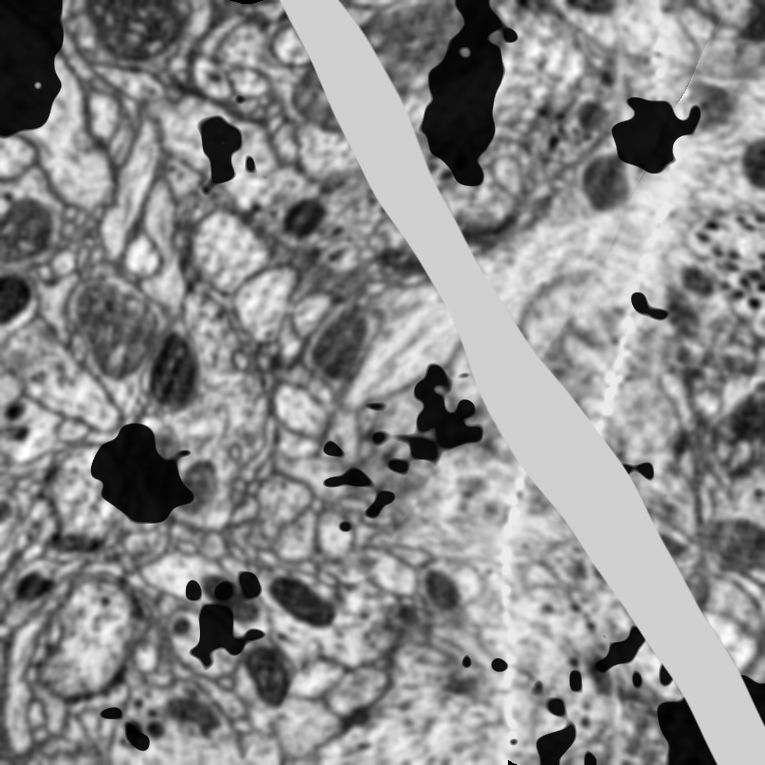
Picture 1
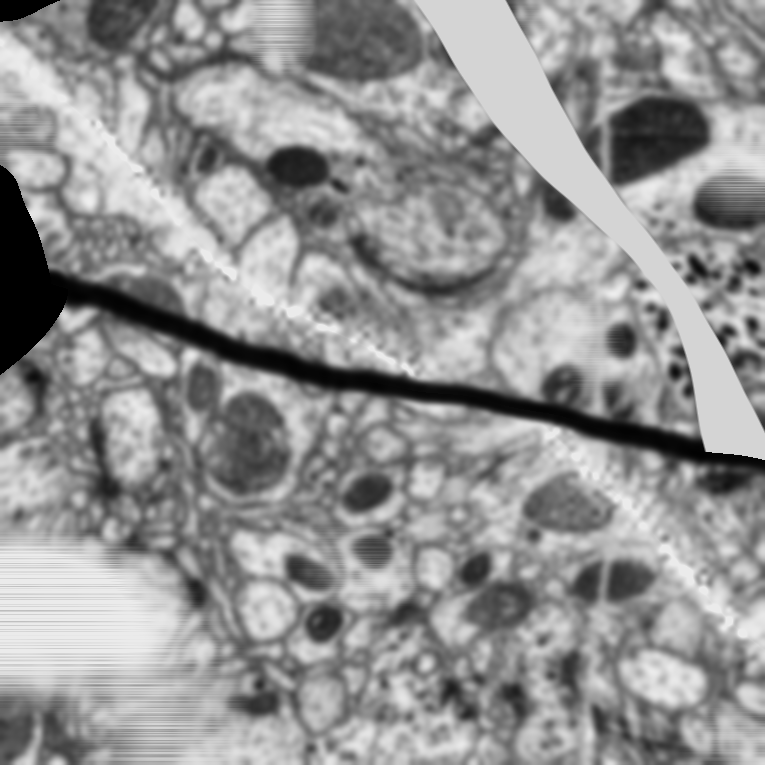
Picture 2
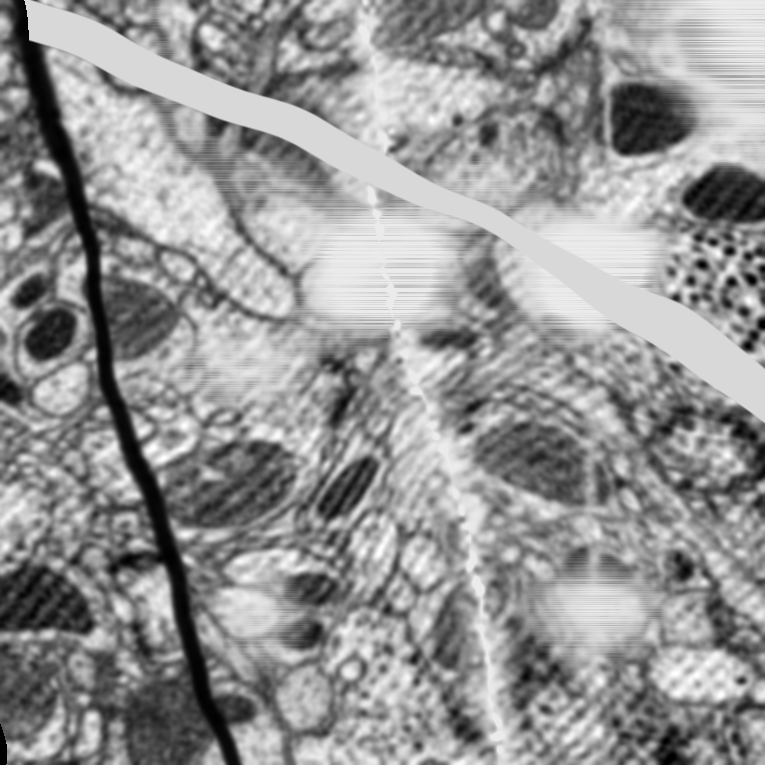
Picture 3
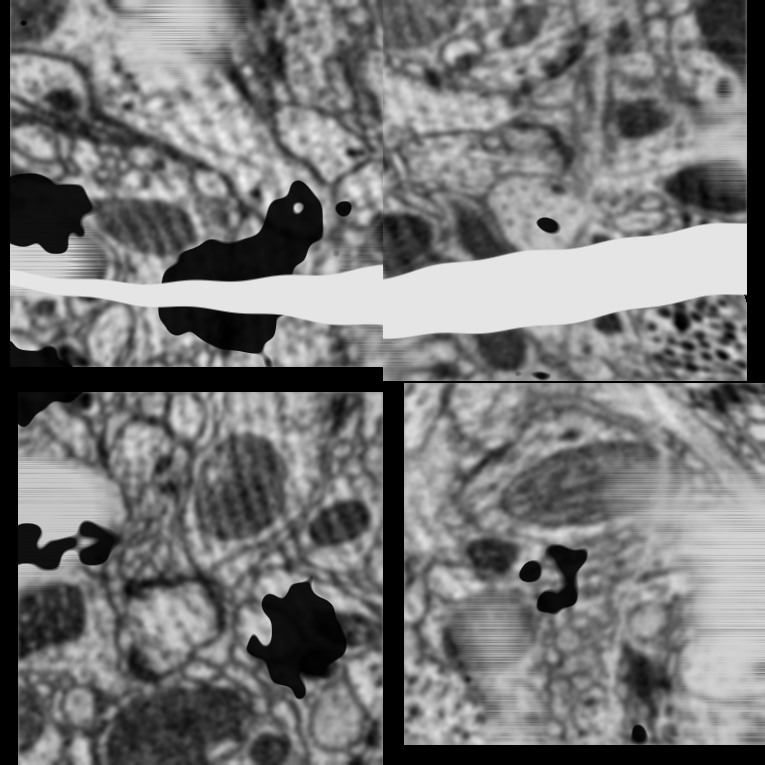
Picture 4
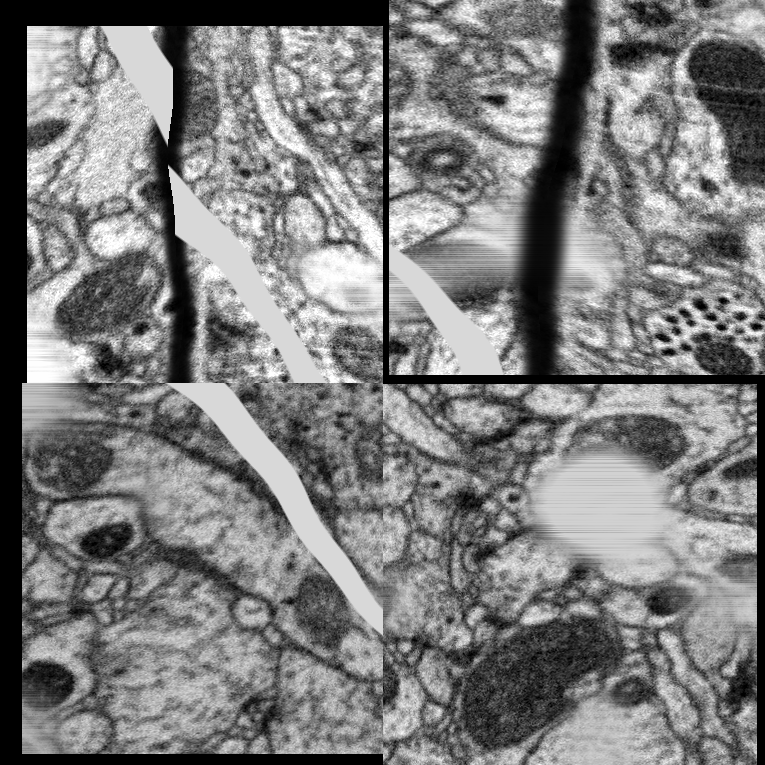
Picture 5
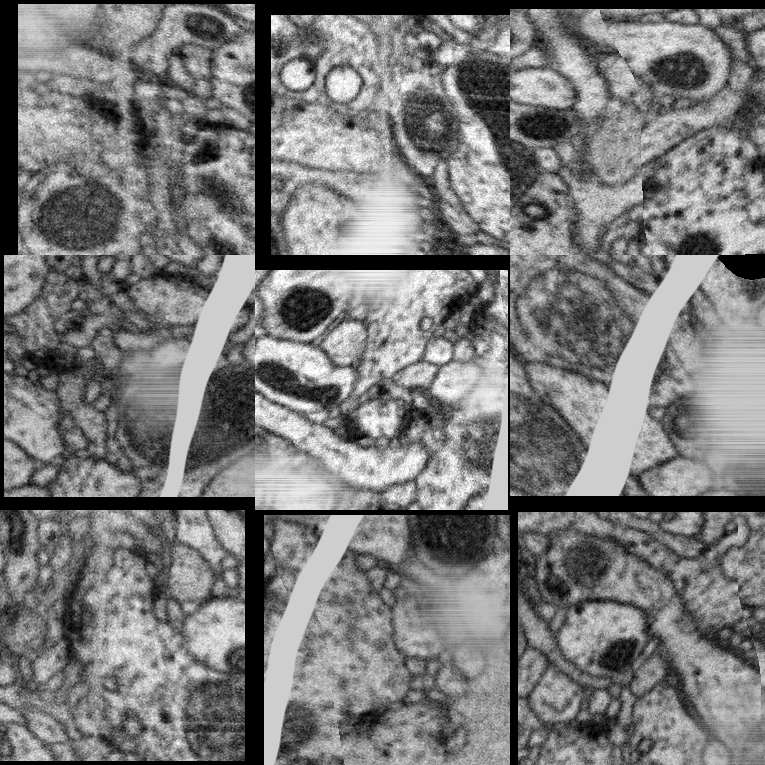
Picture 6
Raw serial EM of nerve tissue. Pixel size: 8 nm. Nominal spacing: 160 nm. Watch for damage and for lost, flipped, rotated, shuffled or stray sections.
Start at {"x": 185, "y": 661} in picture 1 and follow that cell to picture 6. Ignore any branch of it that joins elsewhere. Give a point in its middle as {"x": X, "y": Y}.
{"x": 539, "y": 88}

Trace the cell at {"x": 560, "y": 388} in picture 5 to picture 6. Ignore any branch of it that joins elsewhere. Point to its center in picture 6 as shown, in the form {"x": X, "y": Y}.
{"x": 453, "y": 380}

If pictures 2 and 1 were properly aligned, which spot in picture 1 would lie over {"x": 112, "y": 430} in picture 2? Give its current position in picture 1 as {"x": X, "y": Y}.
{"x": 76, "y": 484}

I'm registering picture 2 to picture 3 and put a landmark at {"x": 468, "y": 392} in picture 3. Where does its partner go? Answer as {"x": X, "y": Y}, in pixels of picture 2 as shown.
{"x": 511, "y": 444}

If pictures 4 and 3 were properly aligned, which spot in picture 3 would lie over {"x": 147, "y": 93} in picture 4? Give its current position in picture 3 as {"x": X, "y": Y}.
{"x": 148, "y": 170}

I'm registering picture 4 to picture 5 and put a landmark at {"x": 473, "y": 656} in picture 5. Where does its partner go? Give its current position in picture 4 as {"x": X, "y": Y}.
{"x": 128, "y": 697}

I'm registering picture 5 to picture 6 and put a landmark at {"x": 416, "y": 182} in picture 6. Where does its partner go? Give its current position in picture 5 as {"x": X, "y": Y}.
{"x": 626, "y": 182}

